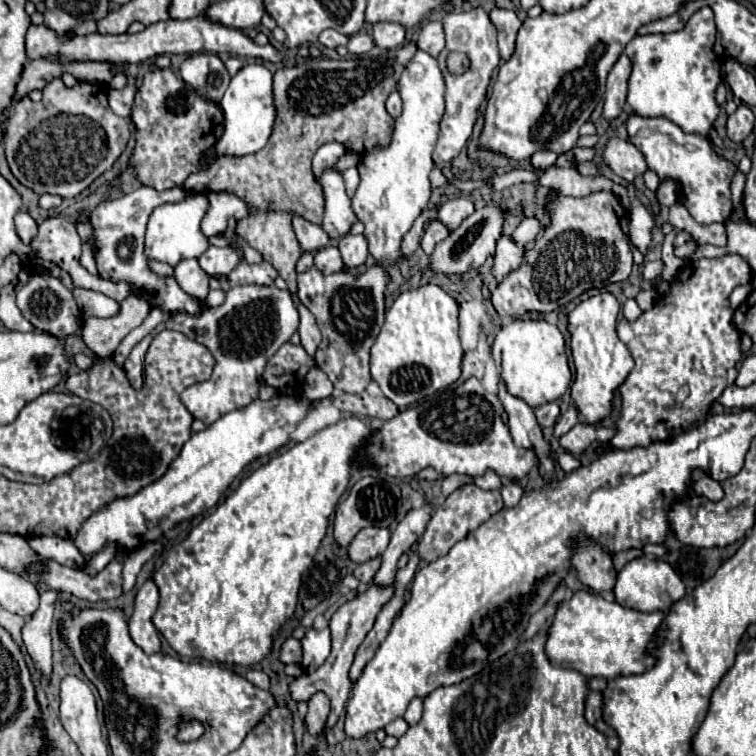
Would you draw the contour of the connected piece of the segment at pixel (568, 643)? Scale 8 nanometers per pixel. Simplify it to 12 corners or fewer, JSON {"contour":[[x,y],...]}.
{"contour":[[593,591],[557,605],[555,667],[613,679],[653,667],[661,611]]}

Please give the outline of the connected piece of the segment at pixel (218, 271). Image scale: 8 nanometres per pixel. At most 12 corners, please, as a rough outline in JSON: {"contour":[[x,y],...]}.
{"contour":[[209,247],[197,261],[207,275],[225,275],[243,255]]}

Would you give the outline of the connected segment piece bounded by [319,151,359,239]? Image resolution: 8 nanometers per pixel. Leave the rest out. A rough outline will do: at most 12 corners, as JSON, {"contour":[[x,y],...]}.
{"contour":[[347,151],[319,179],[325,197],[323,231],[331,239],[357,221],[341,171],[359,163]]}

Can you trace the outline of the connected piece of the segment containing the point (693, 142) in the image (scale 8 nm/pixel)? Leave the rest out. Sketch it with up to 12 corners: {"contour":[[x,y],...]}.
{"contour":[[627,119],[629,141],[673,179],[697,223],[725,223],[737,167],[669,119]]}

